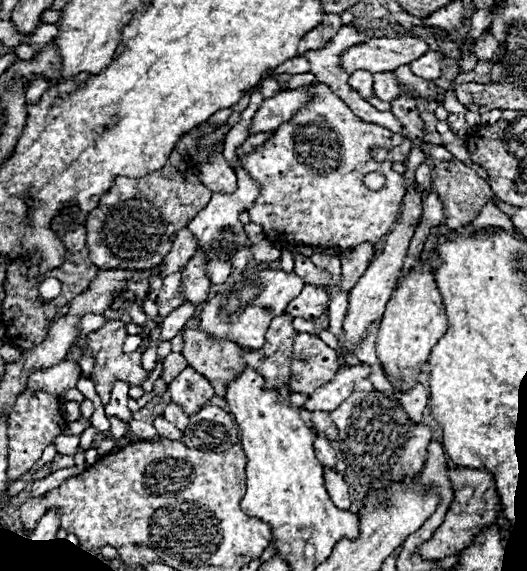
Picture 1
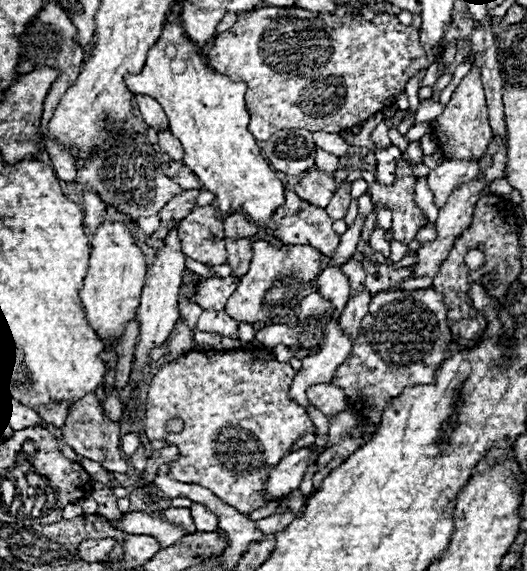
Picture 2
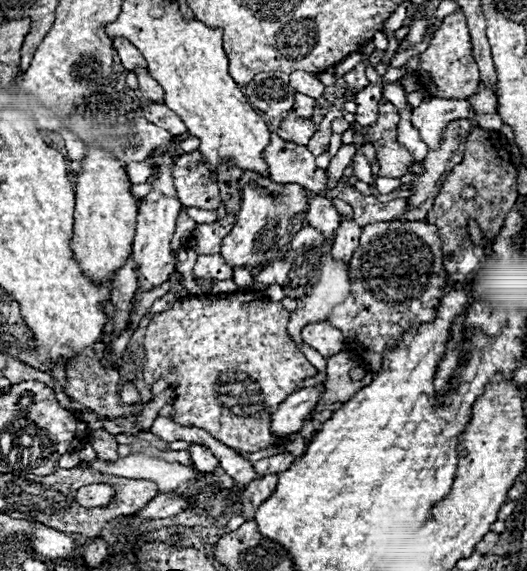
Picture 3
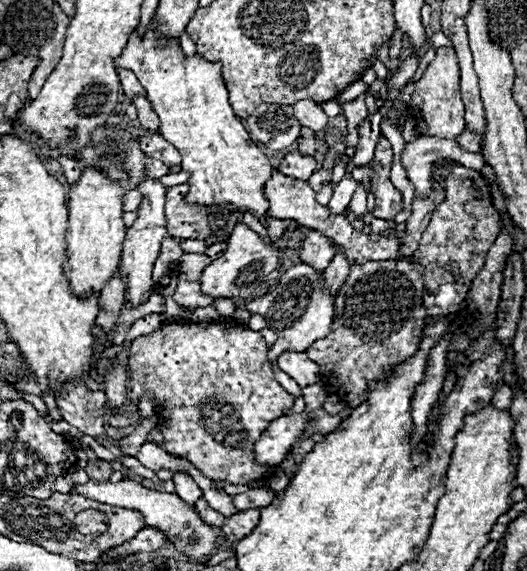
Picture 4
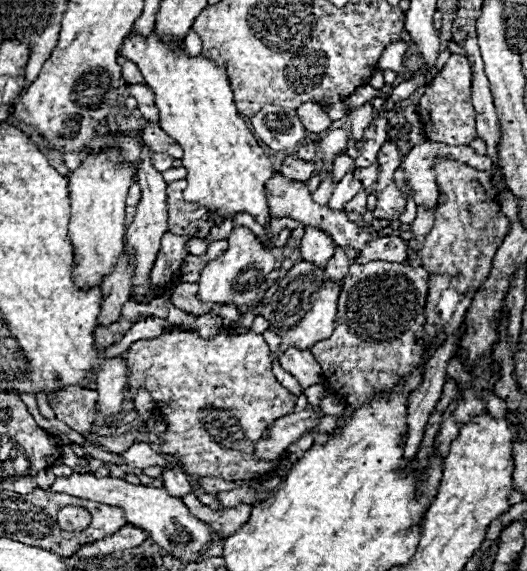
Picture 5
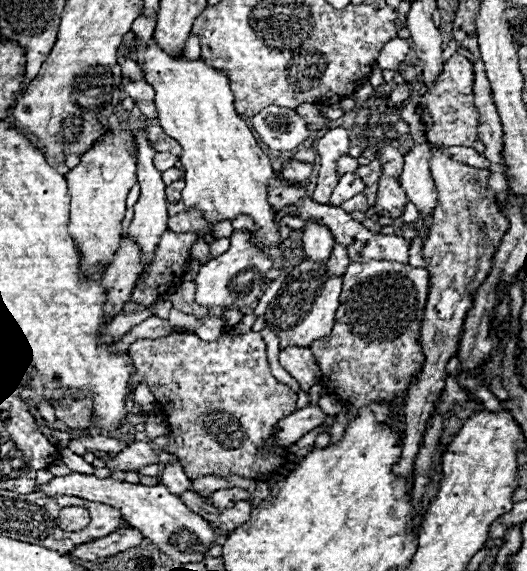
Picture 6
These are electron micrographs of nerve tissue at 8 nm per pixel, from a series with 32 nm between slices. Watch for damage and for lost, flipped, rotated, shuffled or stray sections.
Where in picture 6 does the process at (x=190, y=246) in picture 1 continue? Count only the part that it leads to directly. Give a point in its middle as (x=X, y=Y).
(x=337, y=266)

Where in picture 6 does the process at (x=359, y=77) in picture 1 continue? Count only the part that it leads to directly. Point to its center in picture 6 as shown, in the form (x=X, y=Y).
(x=173, y=476)

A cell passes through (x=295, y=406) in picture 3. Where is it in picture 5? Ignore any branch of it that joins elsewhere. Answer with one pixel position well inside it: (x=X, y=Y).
(x=290, y=429)

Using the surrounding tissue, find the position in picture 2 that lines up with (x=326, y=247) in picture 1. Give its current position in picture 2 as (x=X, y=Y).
(x=210, y=352)

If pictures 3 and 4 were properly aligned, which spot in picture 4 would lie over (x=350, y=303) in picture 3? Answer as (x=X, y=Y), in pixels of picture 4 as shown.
(x=330, y=339)

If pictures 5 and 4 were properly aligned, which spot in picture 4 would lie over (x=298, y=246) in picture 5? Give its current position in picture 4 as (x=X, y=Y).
(x=299, y=246)

